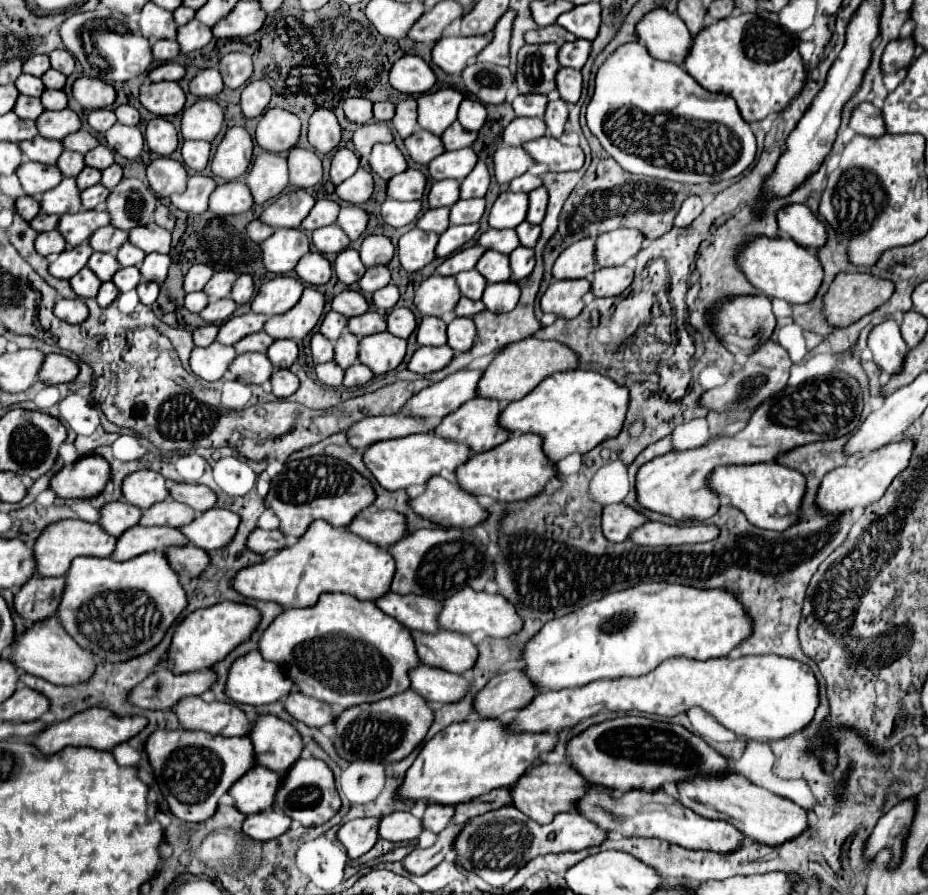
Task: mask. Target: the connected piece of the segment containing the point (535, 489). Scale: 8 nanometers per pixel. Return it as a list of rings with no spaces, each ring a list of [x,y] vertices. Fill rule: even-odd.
[[[519,434],[519,436],[511,436],[507,442],[487,452],[471,456],[467,464],[461,464],[455,470],[455,476],[457,476],[457,484],[473,496],[485,494],[499,502],[517,502],[517,500],[527,500],[537,496],[545,488],[547,480],[555,476],[555,468],[553,464],[547,462],[541,450],[539,436]]]

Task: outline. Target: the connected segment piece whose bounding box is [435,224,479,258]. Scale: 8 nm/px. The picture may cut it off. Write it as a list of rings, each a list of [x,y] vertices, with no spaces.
[[[463,224],[463,226],[449,226],[441,236],[439,236],[439,242],[437,242],[437,248],[435,248],[435,256],[439,258],[447,258],[451,256],[455,250],[459,250],[465,242],[469,242],[475,232],[479,230],[479,224]]]

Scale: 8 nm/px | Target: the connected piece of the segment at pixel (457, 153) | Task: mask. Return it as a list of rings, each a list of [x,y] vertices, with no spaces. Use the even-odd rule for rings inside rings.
[[[471,148],[443,152],[441,156],[429,162],[429,176],[433,180],[445,180],[445,178],[463,180],[473,170],[475,164],[477,164],[477,156]]]

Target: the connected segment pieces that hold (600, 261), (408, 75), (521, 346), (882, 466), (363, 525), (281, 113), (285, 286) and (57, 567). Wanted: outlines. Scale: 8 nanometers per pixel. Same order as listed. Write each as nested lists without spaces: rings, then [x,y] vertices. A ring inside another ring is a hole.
[[[619,228],[595,238],[595,264],[599,268],[621,266],[641,250],[643,234],[633,228]]]
[[[403,56],[389,70],[389,84],[409,96],[423,94],[435,84],[435,74],[419,56]]]
[[[525,338],[519,342],[511,342],[501,352],[497,352],[493,362],[483,370],[483,376],[477,384],[477,396],[479,398],[491,398],[491,400],[497,400],[503,404],[513,402],[513,400],[521,400],[543,378],[547,378],[555,372],[573,370],[573,368],[577,368],[575,354],[559,342],[543,342],[537,338]]]
[[[899,440],[879,448],[877,452],[869,452],[855,462],[847,462],[845,466],[831,470],[829,474],[825,474],[817,492],[817,506],[827,514],[843,514],[853,508],[867,508],[875,504],[885,494],[885,488],[893,482],[893,478],[907,466],[911,448],[911,440]]]
[[[363,510],[351,520],[347,528],[349,532],[361,536],[363,540],[379,548],[387,548],[407,534],[405,516],[401,516],[395,510],[375,510],[375,512]]]
[[[269,108],[255,128],[255,140],[263,150],[269,152],[287,152],[299,140],[301,120],[283,110],[283,108]]]
[[[275,276],[265,282],[255,298],[251,300],[251,310],[265,316],[275,316],[291,310],[303,292],[303,284],[291,276]]]
[[[59,520],[43,528],[43,532],[37,536],[33,544],[35,554],[35,570],[41,576],[65,576],[71,560],[75,556],[101,556],[107,558],[115,548],[115,538],[103,532],[99,524],[83,522],[83,520]]]

